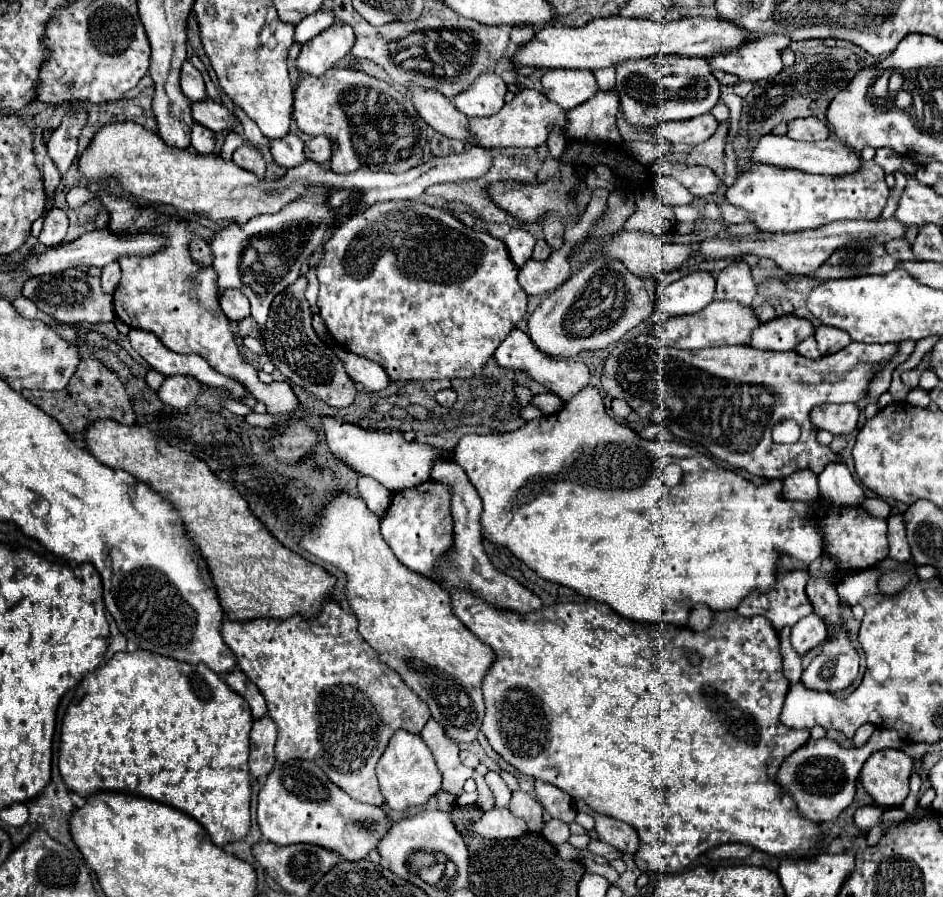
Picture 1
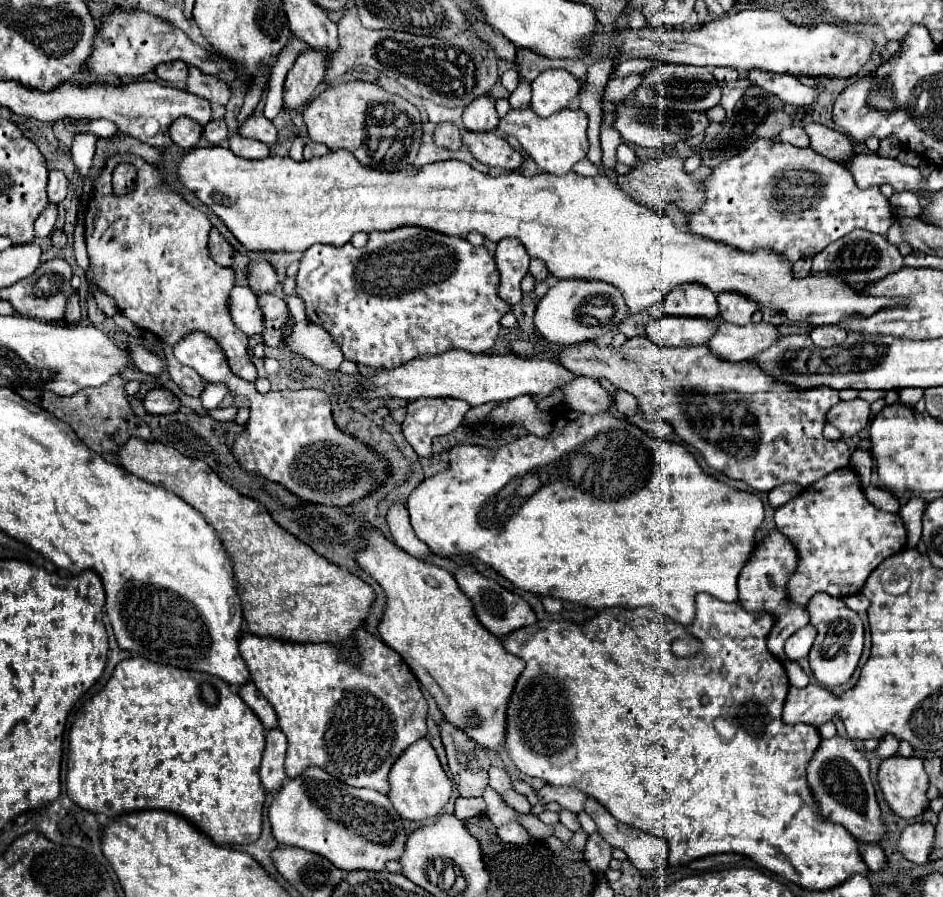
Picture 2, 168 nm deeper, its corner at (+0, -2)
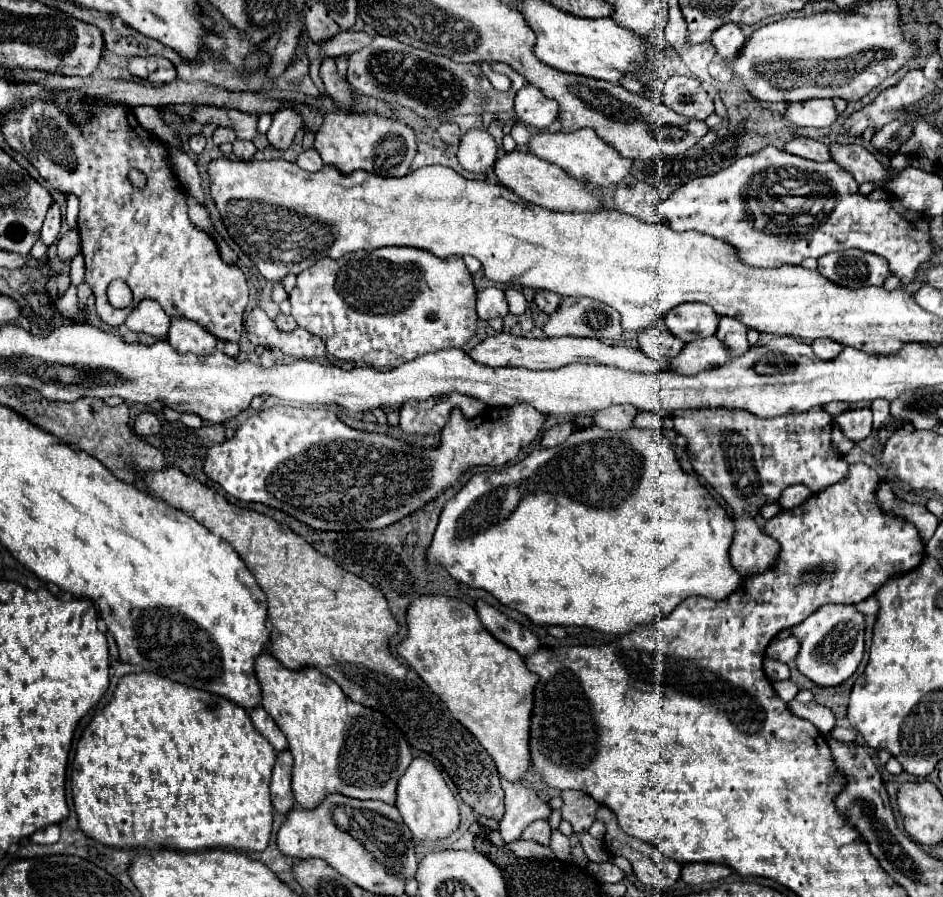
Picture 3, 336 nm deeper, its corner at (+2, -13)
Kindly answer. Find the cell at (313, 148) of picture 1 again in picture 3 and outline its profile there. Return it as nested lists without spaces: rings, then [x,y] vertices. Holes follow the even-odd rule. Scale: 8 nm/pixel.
[[[304,150],[304,152],[298,156],[296,164],[298,164],[300,168],[308,170],[308,172],[318,172],[318,170],[324,166],[324,162],[322,162],[322,158],[320,158],[320,154],[318,154],[316,150]]]

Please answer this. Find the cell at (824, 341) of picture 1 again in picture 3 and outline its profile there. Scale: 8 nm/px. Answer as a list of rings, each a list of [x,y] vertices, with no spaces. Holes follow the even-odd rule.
[[[824,338],[824,340],[814,340],[812,342],[812,350],[814,350],[814,354],[818,356],[818,358],[822,358],[822,360],[830,360],[830,358],[836,358],[840,352],[842,352],[842,344],[838,344],[838,342],[834,342],[834,340],[828,340],[828,338]]]

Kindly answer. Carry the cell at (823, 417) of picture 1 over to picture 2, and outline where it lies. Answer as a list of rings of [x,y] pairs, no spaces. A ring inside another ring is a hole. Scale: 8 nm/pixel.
[[[862,399],[840,401],[826,415],[828,425],[836,427],[844,437],[852,437],[860,433],[870,421],[870,403]]]

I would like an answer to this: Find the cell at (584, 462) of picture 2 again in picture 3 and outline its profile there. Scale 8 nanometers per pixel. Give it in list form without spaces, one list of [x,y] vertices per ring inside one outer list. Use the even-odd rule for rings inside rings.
[[[600,426],[576,430],[564,444],[554,448],[534,448],[522,462],[506,466],[496,472],[472,476],[460,492],[444,506],[438,528],[426,552],[426,568],[442,566],[450,578],[460,584],[490,592],[504,606],[518,610],[538,626],[586,626],[604,634],[628,634],[636,626],[650,626],[666,618],[688,596],[706,596],[722,600],[738,588],[740,574],[730,562],[730,542],[734,536],[734,522],[726,510],[710,496],[710,492],[690,474],[686,474],[672,450],[672,442],[660,430],[630,428],[626,432],[612,432]]]

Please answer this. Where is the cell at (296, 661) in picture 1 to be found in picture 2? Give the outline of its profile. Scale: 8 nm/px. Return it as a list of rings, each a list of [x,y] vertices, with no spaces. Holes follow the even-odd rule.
[[[358,627],[352,635],[356,649],[354,655],[360,663],[348,661],[348,645],[340,643],[294,643],[276,637],[258,637],[242,633],[240,653],[248,665],[252,683],[260,693],[270,701],[278,715],[278,727],[288,737],[286,749],[286,775],[296,777],[300,771],[312,763],[338,777],[346,785],[366,787],[378,793],[388,793],[388,771],[400,753],[414,741],[426,735],[426,717],[428,703],[420,691],[416,677],[410,673],[402,657],[368,633],[364,627]]]

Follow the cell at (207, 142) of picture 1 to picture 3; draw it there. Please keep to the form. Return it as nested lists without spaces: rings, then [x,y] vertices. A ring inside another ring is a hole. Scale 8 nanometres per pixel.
[[[216,128],[212,140],[214,140],[216,146],[220,146],[224,142],[234,142],[236,140],[236,132],[232,128]]]

